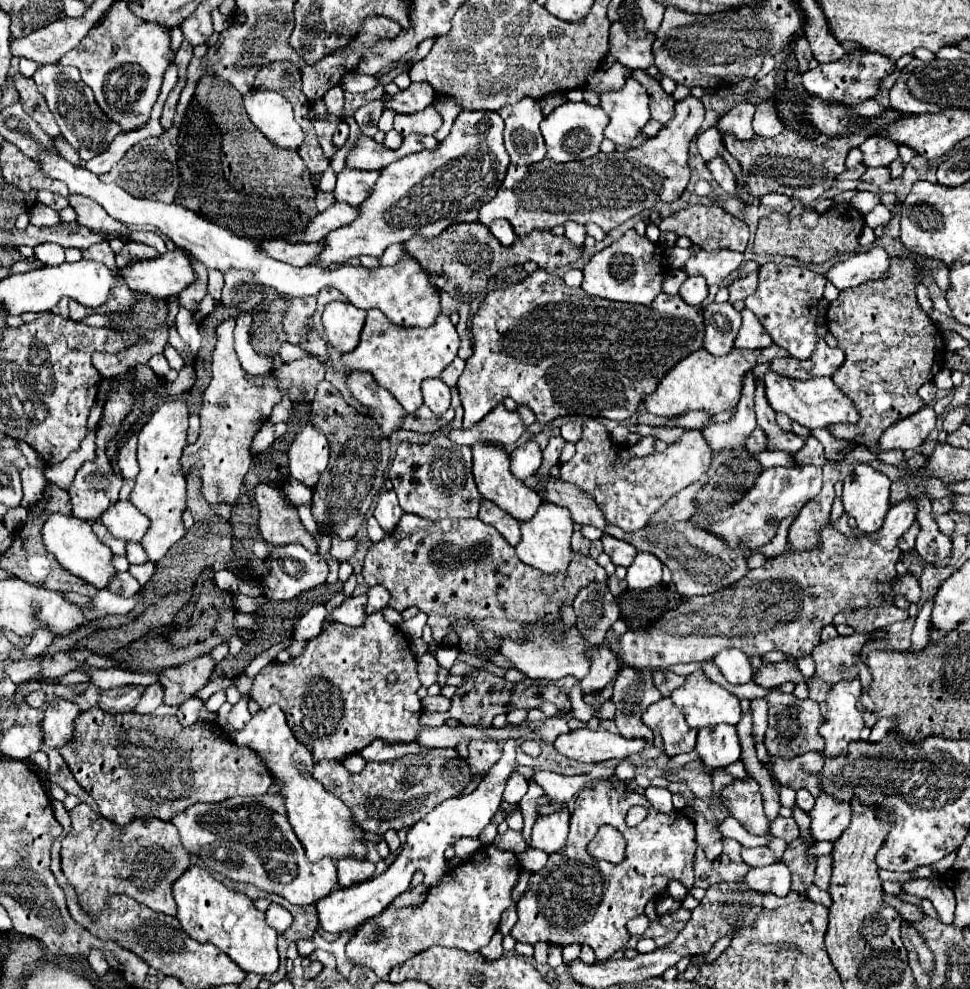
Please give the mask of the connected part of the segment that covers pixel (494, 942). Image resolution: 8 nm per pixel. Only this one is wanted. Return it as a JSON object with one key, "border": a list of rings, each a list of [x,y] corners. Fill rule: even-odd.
{"border":[[[497,932],[497,934],[491,938],[491,942],[489,942],[487,946],[483,946],[479,952],[481,952],[487,960],[499,960],[499,958],[501,958],[501,954],[503,954],[501,940],[503,940],[503,936]]]}

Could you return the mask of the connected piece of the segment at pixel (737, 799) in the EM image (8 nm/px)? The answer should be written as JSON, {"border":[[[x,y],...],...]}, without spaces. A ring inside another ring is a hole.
{"border":[[[747,776],[745,780],[735,778],[721,790],[721,800],[729,808],[731,816],[741,822],[741,826],[751,834],[767,834],[769,822],[763,814],[763,800],[759,784]]]}

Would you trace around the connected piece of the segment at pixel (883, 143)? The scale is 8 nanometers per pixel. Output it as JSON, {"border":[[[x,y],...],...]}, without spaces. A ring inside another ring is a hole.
{"border":[[[871,136],[861,144],[865,166],[889,166],[897,158],[897,142],[887,136]]]}

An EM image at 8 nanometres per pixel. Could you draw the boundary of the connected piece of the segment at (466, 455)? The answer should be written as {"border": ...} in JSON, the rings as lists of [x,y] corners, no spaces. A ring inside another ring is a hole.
{"border":[[[433,434],[433,442],[427,444],[413,444],[413,442],[401,442],[397,448],[397,454],[389,468],[389,478],[393,480],[393,490],[399,496],[399,504],[403,512],[413,512],[417,516],[429,518],[429,520],[441,520],[441,518],[473,518],[479,512],[481,494],[477,490],[477,484],[473,480],[473,460],[471,460],[471,448],[469,446],[457,446],[457,448],[443,448],[437,446],[435,438],[439,434]]]}

